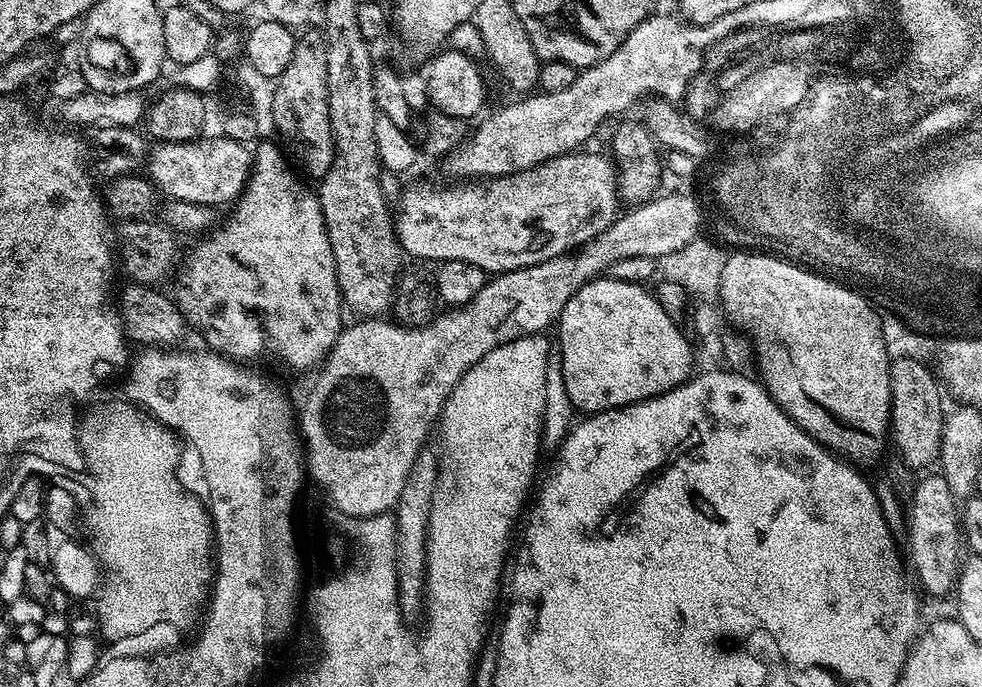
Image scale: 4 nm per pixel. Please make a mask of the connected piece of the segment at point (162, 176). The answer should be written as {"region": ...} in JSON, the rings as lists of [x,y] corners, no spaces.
{"region":[[[223,134],[207,136],[186,142],[166,140],[151,145],[146,156],[146,176],[165,197],[205,206],[231,205],[244,191],[248,175],[252,173],[253,153],[249,145],[231,140]]]}

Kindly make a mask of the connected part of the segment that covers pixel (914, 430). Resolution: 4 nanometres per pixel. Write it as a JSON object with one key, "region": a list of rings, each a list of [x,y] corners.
{"region":[[[912,356],[896,357],[889,363],[891,370],[892,418],[890,421],[890,440],[898,451],[899,459],[903,460],[909,469],[924,468],[927,464],[935,465],[940,458],[943,426],[946,409],[940,405],[940,390],[933,374],[927,366]]]}

